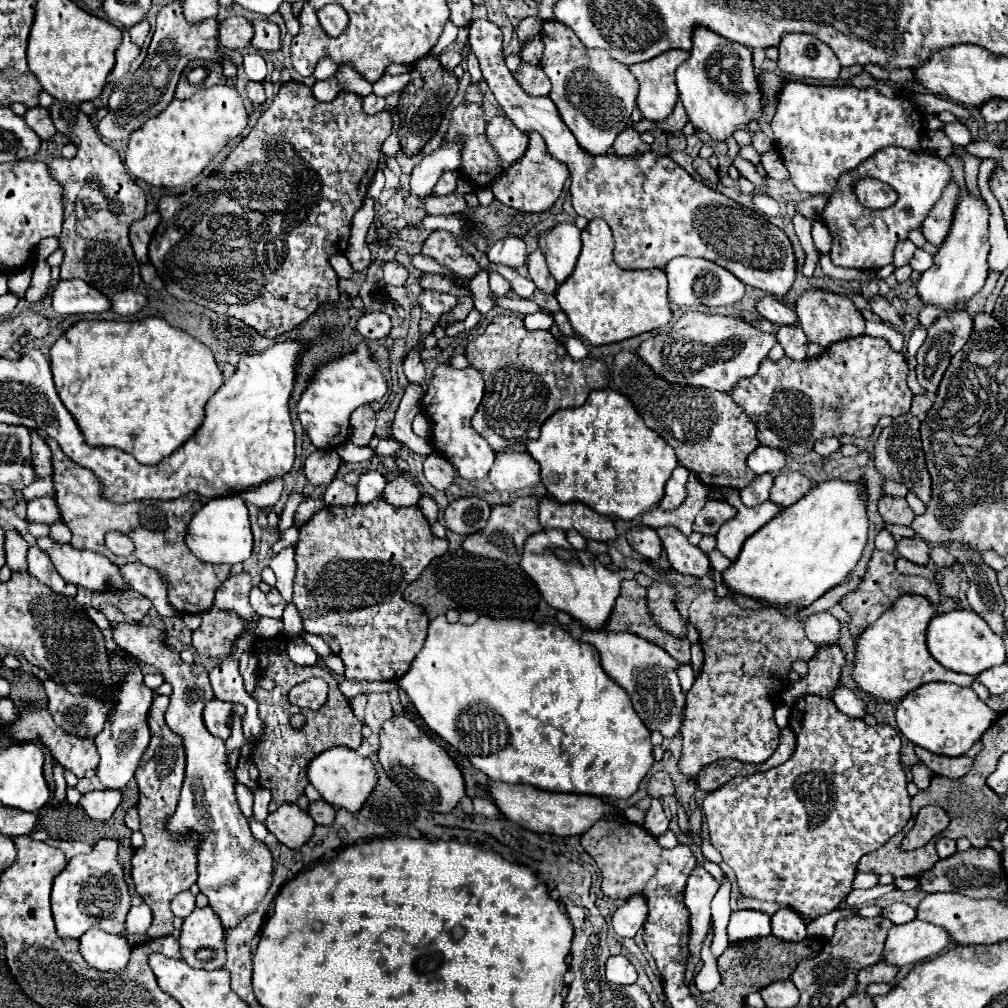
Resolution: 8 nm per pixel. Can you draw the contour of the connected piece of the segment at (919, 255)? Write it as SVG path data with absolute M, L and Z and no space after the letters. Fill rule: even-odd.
M918 249L916 253L914 253L914 259L910 261L910 267L914 269L914 271L918 271L918 273L924 273L926 269L930 269L932 267L932 255L930 253L926 253L926 251L922 251L922 249Z

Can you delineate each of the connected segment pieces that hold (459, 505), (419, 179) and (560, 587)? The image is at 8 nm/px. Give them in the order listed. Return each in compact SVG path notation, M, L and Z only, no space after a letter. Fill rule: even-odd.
M480 497L454 499L444 511L446 527L460 535L472 535L484 529L488 517L490 517L490 505Z
M452 141L424 157L412 171L410 193L414 197L426 197L432 193L438 177L448 171L460 169L460 145L462 141Z
M560 529L540 531L528 537L520 567L536 583L538 591L542 593L548 605L552 605L554 609L566 611L576 621L580 621L582 627L592 629L592 631L606 627L608 617L612 615L616 597L620 593L620 583L624 579L632 579L630 569L618 569L612 573L590 551L576 551L566 541L564 531Z

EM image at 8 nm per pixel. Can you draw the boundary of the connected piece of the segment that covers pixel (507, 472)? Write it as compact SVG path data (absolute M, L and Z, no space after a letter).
M504 449L496 453L488 479L498 491L524 489L540 483L540 467L528 453L514 453Z

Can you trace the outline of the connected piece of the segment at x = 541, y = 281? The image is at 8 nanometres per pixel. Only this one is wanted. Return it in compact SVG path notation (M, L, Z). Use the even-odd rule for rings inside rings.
M536 249L536 251L528 257L528 273L530 273L530 279L534 281L534 285L536 285L542 293L550 295L550 293L556 291L556 287L558 287L558 285L556 285L556 279L548 273L548 267L546 267L546 261L544 261L540 249Z

